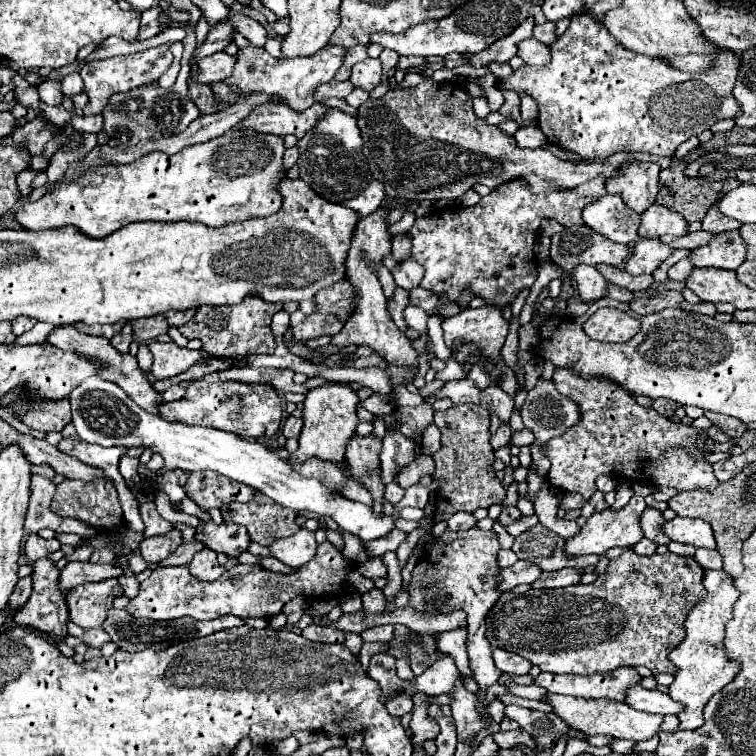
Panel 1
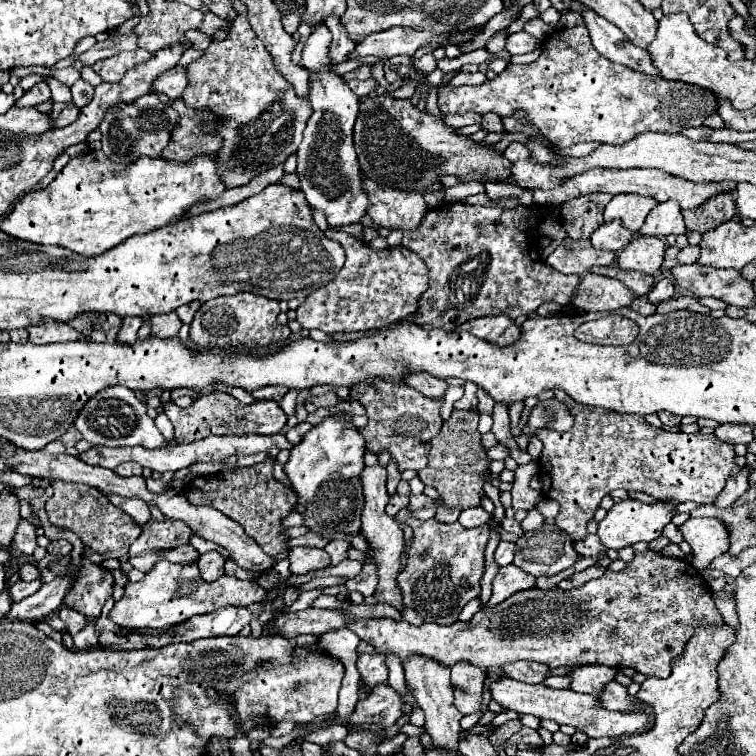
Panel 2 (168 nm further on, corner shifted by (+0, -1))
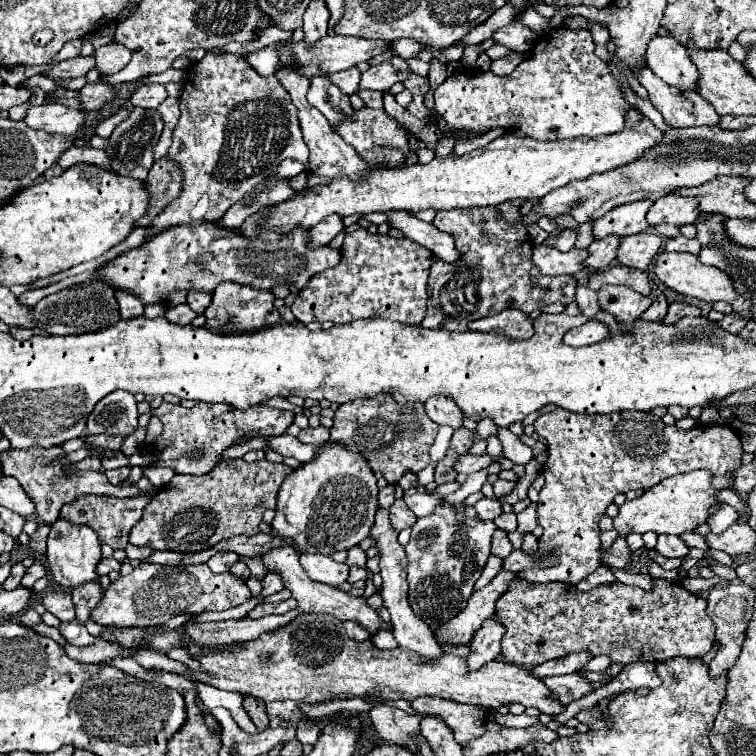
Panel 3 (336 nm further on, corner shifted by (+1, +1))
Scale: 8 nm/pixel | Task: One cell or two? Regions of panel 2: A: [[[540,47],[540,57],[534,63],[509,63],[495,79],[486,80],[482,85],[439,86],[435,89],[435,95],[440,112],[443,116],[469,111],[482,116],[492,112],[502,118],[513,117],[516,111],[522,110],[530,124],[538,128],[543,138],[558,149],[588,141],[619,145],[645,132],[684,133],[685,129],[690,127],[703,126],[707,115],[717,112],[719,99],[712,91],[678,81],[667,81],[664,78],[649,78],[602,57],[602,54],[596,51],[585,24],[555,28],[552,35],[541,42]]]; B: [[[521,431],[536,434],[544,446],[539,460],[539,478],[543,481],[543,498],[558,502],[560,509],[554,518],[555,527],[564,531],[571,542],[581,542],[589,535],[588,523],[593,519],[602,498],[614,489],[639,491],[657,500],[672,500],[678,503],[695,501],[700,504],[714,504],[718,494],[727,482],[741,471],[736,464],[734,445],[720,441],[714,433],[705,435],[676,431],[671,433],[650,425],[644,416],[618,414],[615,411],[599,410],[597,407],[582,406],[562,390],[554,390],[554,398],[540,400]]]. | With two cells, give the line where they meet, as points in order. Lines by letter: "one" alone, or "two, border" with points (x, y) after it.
A: one
B: two, border (554, 398), (560, 401), (571, 415), (572, 426), (563, 431), (540, 427), (535, 433)

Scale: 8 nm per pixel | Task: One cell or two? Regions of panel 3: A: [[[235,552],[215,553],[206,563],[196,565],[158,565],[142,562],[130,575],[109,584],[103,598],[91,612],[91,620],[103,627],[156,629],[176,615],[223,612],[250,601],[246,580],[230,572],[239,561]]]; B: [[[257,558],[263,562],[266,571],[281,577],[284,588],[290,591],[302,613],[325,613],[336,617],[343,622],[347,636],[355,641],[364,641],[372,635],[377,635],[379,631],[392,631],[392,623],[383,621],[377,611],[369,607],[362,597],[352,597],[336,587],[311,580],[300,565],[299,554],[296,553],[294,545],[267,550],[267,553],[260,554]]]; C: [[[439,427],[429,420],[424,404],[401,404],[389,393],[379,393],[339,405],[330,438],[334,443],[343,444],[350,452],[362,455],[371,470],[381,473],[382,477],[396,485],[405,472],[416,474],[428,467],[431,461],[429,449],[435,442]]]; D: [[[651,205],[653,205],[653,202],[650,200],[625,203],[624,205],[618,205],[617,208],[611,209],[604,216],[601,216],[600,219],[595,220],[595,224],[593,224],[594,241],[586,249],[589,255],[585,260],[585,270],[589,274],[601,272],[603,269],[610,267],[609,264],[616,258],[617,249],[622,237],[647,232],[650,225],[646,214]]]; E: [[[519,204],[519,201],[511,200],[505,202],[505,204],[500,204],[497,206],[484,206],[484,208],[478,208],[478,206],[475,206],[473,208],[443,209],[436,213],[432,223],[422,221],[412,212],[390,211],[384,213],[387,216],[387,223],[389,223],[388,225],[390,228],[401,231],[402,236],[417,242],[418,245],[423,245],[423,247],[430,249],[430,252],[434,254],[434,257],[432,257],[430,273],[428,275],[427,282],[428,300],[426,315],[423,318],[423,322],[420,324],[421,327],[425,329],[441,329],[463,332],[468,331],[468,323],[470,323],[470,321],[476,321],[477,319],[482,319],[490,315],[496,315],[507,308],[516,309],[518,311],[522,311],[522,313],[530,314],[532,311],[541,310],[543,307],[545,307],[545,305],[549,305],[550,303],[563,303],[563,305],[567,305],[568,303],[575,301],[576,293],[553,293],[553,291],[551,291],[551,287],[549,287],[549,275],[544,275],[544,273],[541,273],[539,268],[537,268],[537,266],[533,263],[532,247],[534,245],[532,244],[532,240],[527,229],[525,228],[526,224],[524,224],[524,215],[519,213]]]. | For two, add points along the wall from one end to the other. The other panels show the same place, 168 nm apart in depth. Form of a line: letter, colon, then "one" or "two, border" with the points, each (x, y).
A: two, border (206, 563), (212, 572), (229, 572)
B: two, border (343, 622), (345, 620), (352, 620), (360, 624), (371, 636)
C: one
D: two, border (621, 237), (612, 233), (594, 239)
E: two, border (431, 224), (452, 237), (459, 254), (450, 263), (434, 256)

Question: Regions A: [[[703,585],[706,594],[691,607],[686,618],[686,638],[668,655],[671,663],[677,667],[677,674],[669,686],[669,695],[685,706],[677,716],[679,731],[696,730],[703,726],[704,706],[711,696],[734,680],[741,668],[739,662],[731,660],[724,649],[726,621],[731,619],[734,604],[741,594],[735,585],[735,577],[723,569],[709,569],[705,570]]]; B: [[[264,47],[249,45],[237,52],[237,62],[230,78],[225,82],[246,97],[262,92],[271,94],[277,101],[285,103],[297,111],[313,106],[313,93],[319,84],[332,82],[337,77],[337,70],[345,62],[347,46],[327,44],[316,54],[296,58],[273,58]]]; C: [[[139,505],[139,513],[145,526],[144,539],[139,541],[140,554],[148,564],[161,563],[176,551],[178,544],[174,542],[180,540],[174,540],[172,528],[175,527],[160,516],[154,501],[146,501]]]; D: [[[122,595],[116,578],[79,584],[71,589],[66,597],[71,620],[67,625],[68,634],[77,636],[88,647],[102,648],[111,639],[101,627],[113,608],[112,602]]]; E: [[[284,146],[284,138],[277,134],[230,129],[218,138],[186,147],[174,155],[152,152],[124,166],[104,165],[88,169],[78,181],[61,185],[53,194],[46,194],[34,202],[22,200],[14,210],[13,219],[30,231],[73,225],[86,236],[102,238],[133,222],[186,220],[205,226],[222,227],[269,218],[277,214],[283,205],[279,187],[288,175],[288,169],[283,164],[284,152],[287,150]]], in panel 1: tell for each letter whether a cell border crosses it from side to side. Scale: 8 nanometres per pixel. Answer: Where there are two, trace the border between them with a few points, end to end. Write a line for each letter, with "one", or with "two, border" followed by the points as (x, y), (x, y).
A: one
B: one
C: two, border (172, 530), (168, 533), (144, 538)
D: two, border (70, 621), (73, 621), (83, 629), (100, 627)
E: one

